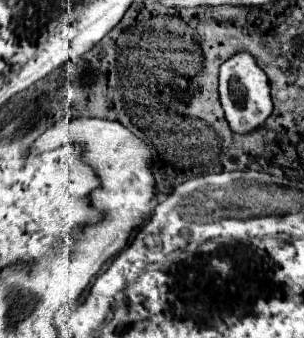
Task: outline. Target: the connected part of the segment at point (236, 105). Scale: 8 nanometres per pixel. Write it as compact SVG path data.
M237 52L235 56L231 56L221 64L219 96L221 106L225 110L225 118L231 130L237 134L247 134L255 130L255 126L261 126L271 114L271 86L267 74L259 68L255 56L249 52Z

